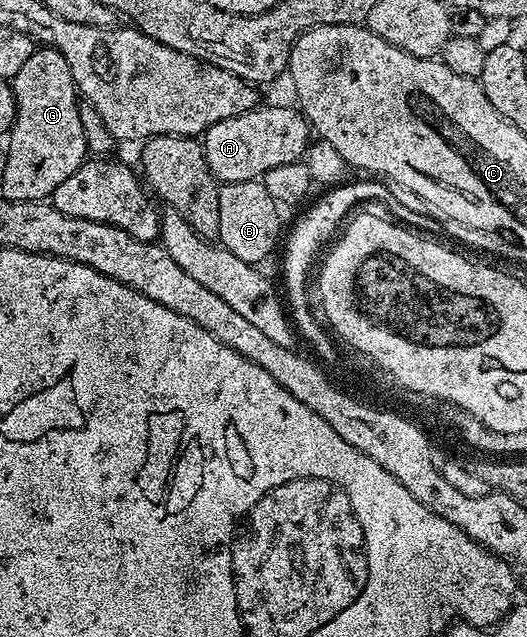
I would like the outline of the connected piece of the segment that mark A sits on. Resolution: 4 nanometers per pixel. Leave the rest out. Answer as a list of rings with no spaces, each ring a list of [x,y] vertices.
[[[279,104],[263,107],[256,106],[233,118],[225,118],[225,122],[217,122],[203,133],[203,157],[216,180],[223,184],[259,180],[273,170],[273,166],[304,159],[309,125],[303,113],[294,107],[282,108]]]

